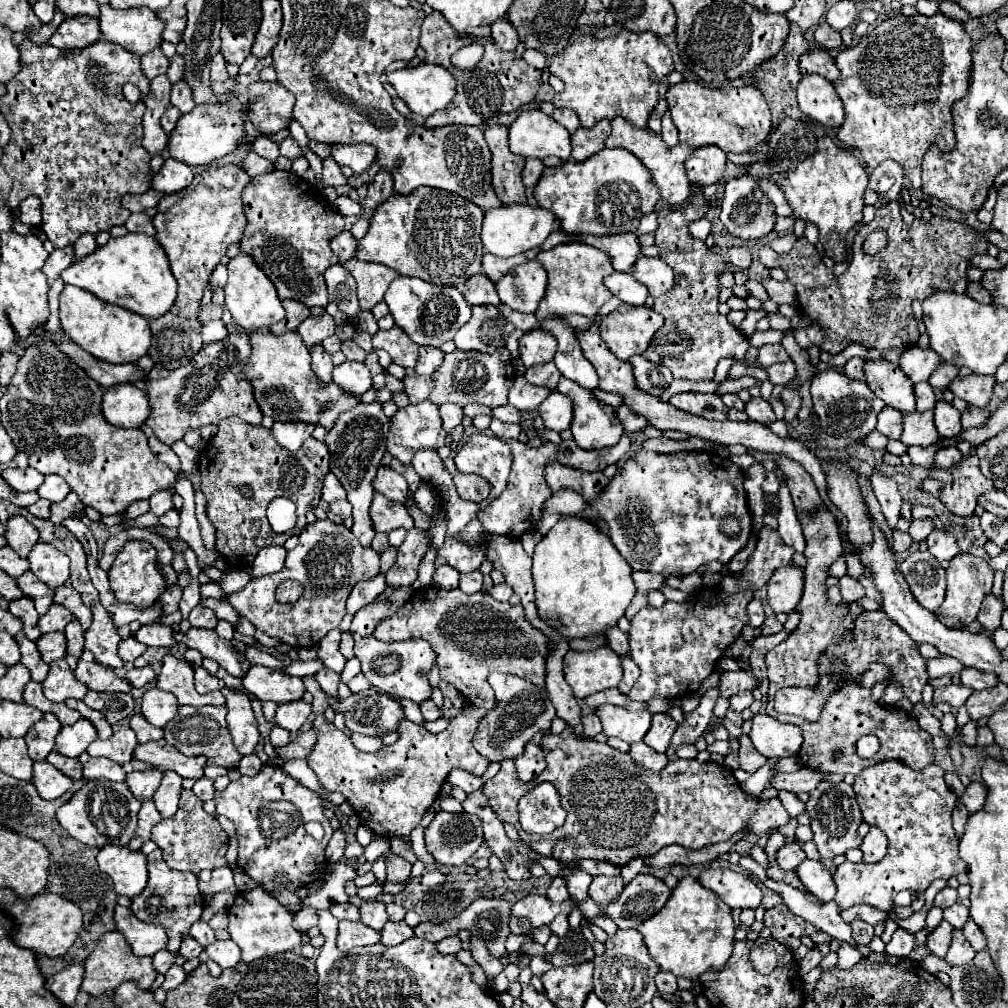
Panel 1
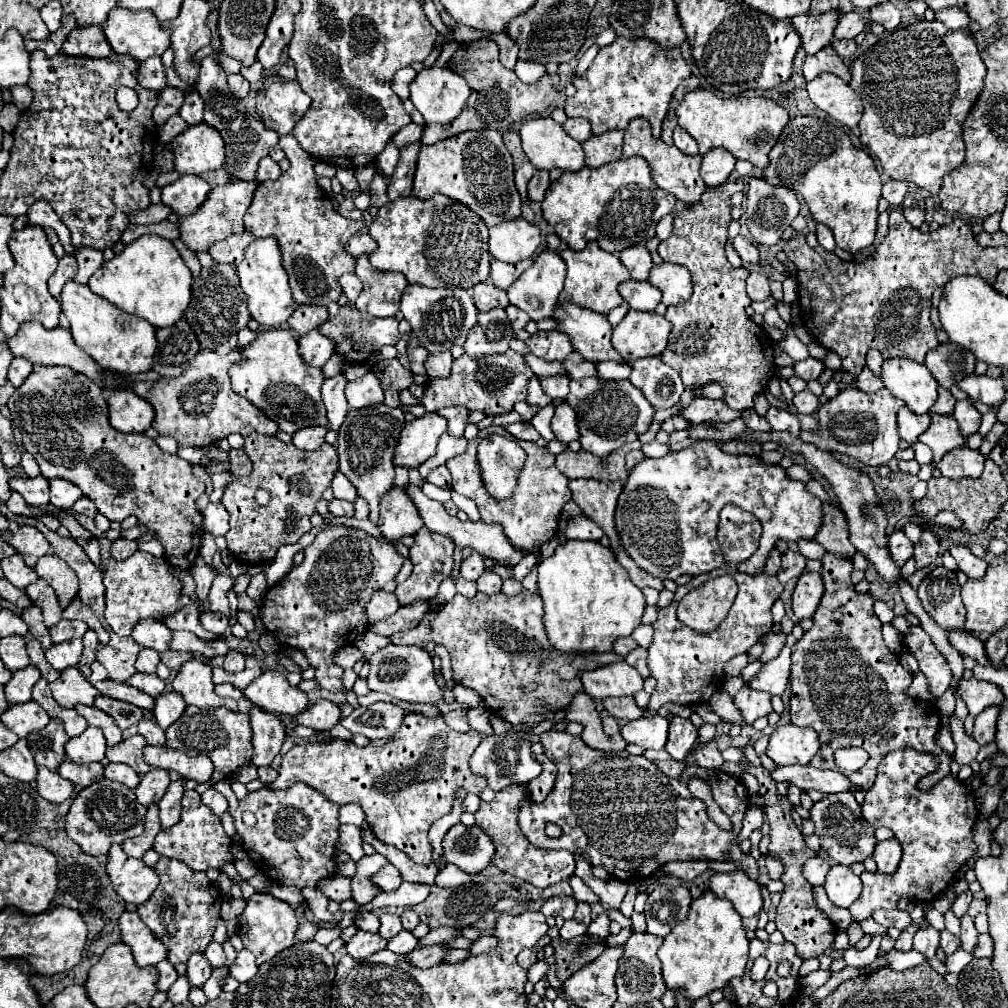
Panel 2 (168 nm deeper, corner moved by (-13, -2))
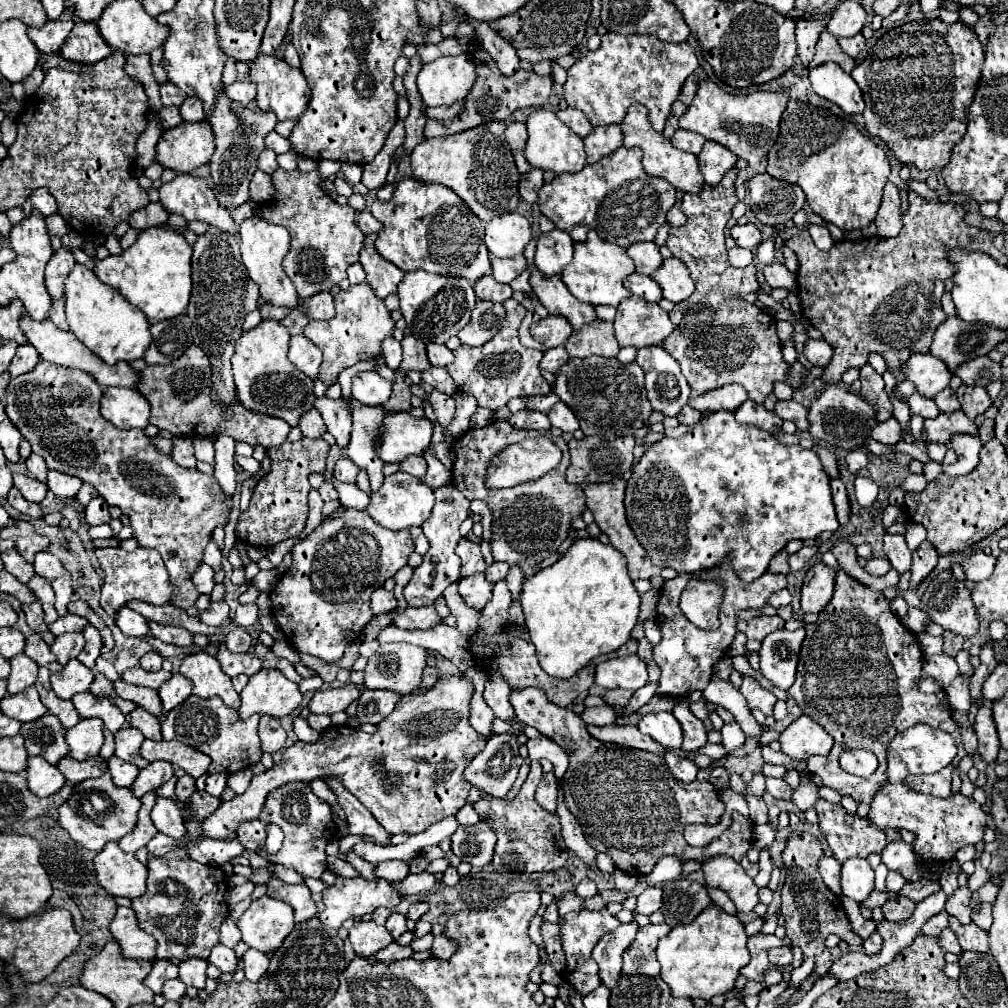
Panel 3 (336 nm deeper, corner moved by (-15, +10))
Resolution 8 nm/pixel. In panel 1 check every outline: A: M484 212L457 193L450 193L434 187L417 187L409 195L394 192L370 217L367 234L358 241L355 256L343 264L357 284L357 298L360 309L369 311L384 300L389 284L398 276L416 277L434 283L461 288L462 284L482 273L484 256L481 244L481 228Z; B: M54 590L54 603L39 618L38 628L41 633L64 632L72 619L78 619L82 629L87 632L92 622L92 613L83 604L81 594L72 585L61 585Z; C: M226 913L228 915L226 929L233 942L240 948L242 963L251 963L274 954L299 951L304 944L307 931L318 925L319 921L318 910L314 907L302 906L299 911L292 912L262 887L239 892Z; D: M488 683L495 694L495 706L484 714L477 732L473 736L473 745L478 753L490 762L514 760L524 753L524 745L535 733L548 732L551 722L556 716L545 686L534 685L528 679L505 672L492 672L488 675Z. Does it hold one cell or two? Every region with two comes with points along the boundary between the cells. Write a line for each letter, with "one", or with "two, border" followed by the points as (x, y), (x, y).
A: two, border (354, 257), (364, 261), (385, 264), (398, 275)
B: two, border (54, 603), (62, 604), (74, 618)
C: two, border (294, 912), (292, 924), (305, 934)
D: one

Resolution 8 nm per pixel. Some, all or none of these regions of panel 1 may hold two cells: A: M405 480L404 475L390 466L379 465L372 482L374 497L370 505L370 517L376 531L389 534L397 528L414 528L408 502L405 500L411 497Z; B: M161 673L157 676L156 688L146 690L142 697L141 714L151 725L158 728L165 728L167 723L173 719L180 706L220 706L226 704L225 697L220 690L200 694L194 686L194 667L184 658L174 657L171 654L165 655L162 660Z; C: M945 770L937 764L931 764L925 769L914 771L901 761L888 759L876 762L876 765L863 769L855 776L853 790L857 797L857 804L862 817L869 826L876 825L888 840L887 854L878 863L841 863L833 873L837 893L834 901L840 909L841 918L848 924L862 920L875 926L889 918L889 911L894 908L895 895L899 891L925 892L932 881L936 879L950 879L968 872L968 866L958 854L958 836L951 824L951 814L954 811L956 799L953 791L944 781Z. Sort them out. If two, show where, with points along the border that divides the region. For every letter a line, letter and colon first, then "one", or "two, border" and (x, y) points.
A: two, border (374, 492), (379, 492), (390, 500), (406, 506)
B: two, border (155, 688), (169, 691), (179, 706)
C: two, border (840, 910), (857, 904), (869, 904), (888, 912)

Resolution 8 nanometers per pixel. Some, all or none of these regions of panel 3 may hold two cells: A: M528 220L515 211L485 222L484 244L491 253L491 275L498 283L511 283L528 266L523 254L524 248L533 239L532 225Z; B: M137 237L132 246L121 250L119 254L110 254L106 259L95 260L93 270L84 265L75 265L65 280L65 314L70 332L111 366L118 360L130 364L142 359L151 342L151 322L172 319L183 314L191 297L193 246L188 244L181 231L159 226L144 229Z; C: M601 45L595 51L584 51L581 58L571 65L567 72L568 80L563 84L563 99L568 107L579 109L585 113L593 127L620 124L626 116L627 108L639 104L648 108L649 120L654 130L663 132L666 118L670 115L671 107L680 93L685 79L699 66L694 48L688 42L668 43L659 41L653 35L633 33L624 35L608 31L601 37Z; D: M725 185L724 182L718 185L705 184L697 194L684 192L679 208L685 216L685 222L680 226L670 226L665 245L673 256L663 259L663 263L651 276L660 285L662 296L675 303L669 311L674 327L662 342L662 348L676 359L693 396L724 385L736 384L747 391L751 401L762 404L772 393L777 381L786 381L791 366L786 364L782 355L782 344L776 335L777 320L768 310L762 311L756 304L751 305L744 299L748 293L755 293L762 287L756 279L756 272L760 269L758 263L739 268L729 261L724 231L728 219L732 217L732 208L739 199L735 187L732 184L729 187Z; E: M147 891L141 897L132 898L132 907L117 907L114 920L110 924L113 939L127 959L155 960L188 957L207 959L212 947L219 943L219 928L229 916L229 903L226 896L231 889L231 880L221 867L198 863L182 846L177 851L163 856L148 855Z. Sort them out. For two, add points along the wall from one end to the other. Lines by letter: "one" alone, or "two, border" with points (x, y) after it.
A: two, border (522, 254), (520, 252), (508, 257), (491, 255)
B: two, border (93, 270), (95, 276), (101, 282), (115, 289), (133, 306), (137, 306), (150, 322)
C: one
D: two, border (672, 256), (685, 266), (694, 283), (694, 290), (686, 298), (675, 304)
E: two, border (132, 907), (138, 925), (156, 941), (156, 957)

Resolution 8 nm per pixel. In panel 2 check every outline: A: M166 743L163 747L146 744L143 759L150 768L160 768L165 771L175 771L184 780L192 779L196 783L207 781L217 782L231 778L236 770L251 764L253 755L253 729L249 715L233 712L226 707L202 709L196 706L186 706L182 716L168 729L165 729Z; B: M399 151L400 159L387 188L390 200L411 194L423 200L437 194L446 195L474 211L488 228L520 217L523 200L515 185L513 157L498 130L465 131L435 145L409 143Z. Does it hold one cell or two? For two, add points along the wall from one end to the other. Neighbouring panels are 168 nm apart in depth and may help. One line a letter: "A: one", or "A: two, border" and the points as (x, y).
A: two, border (165, 746), (176, 748), (190, 756), (203, 754), (212, 764), (211, 780)
B: two, border (421, 146), (417, 153), (415, 169), (411, 179), (412, 193)

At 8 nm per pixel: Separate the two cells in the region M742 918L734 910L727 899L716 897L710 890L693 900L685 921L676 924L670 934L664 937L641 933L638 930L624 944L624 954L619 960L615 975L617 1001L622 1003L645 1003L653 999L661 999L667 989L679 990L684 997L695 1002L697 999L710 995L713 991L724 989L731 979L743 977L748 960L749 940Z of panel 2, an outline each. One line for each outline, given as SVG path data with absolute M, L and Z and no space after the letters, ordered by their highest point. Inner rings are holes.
M705 890L700 897L694 899L687 919L676 924L672 932L663 937L664 941L657 951L666 988L673 992L679 990L684 993L684 997L695 1002L713 991L724 989L731 979L743 977L748 960L749 940L746 936L747 931L742 927L742 918L730 901L716 897L710 890Z
M638 930L624 944L624 954L619 960L619 967L615 975L617 987L617 1001L622 1003L645 1003L653 999L661 999L666 992L666 984L662 977L661 964L657 951L661 947L663 937L641 933Z

